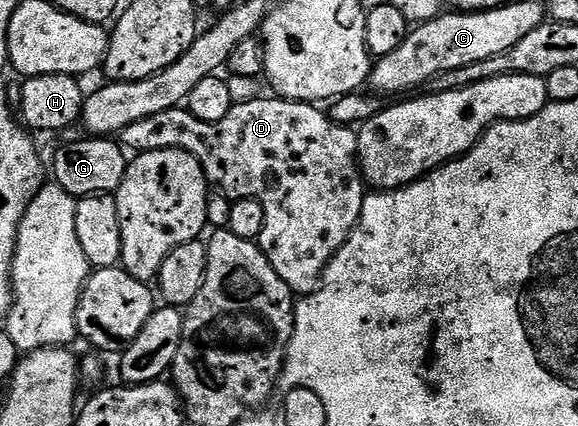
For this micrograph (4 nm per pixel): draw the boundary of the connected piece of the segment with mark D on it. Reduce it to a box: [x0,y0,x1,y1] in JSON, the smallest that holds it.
[117,96,365,296]

